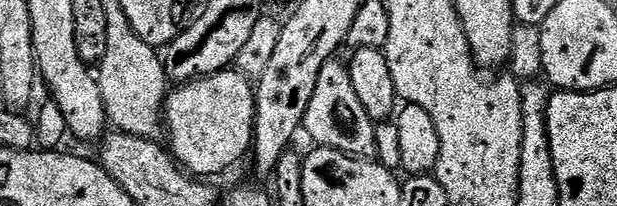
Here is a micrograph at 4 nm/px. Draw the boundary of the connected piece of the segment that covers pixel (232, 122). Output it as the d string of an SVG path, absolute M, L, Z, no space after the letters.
M228 68L205 78L176 85L168 93L165 103L165 134L171 137L169 149L182 169L192 176L211 180L214 174L223 174L243 157L248 157L254 140L255 89L252 79L235 68Z

